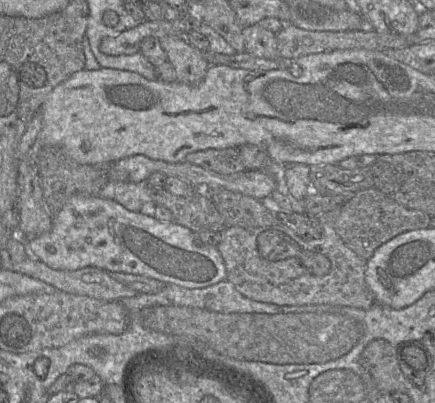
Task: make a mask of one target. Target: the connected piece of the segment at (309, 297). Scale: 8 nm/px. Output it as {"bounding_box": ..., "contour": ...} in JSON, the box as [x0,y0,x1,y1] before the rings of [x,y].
{"bounding_box":[217,207,375,309],"contour":[[[336,207],[317,217],[323,231],[319,241],[304,241],[293,230],[277,221],[270,226],[256,228],[226,227],[220,232],[222,237],[217,245],[225,263],[226,280],[245,297],[258,302],[279,306],[330,304],[369,309],[375,300],[365,281],[367,261],[348,248],[336,233],[334,223],[339,212],[340,207]]]}

